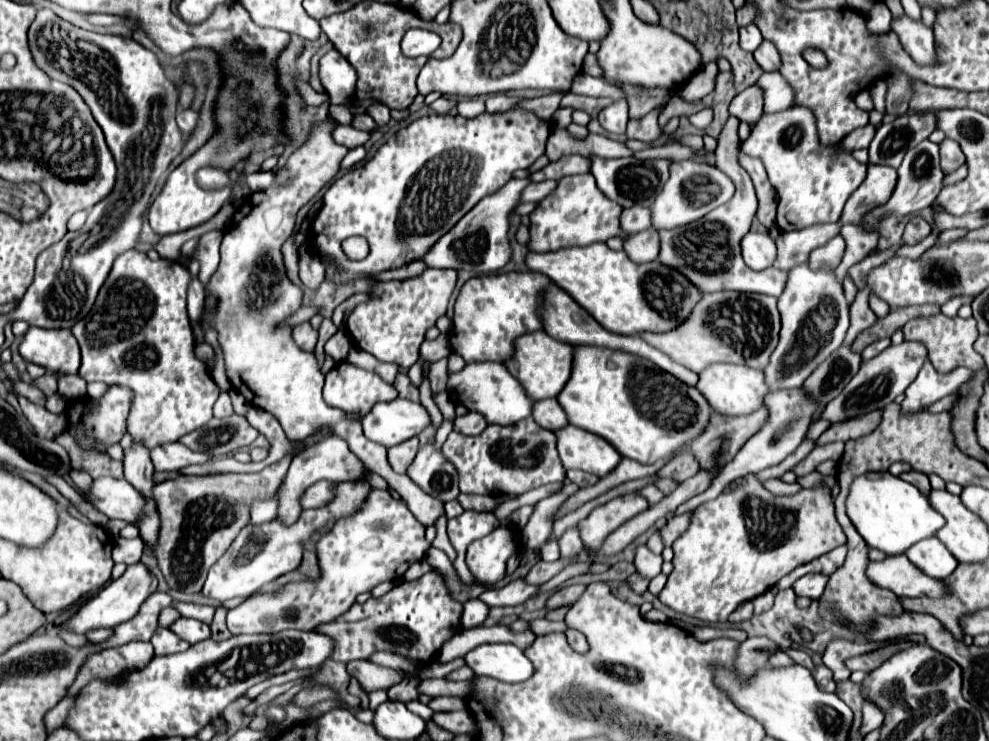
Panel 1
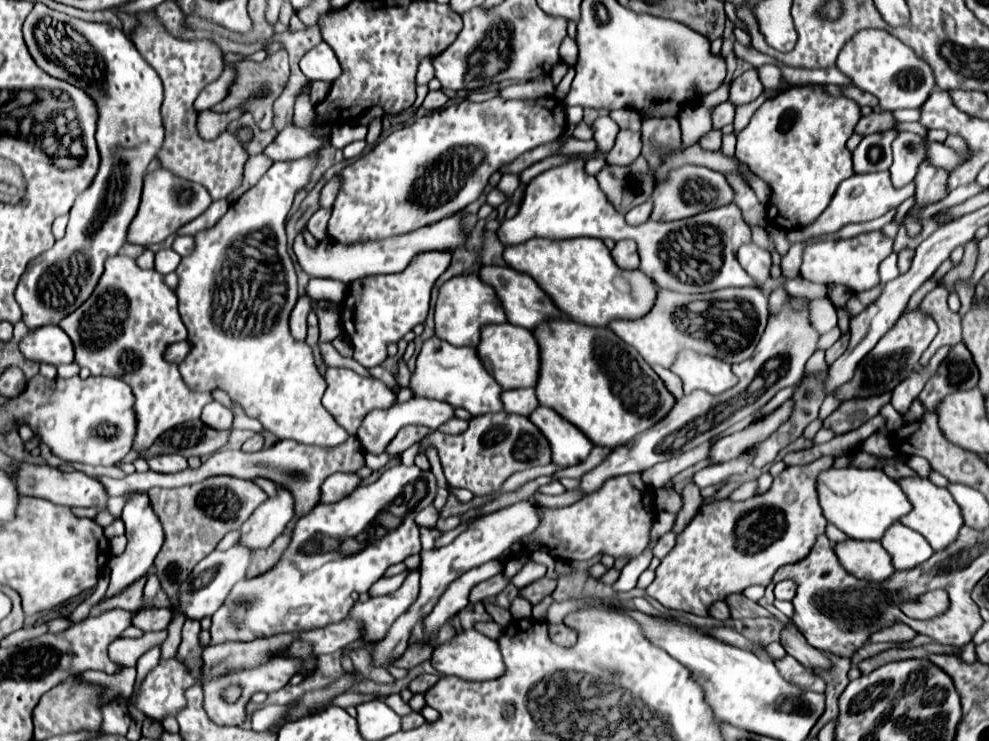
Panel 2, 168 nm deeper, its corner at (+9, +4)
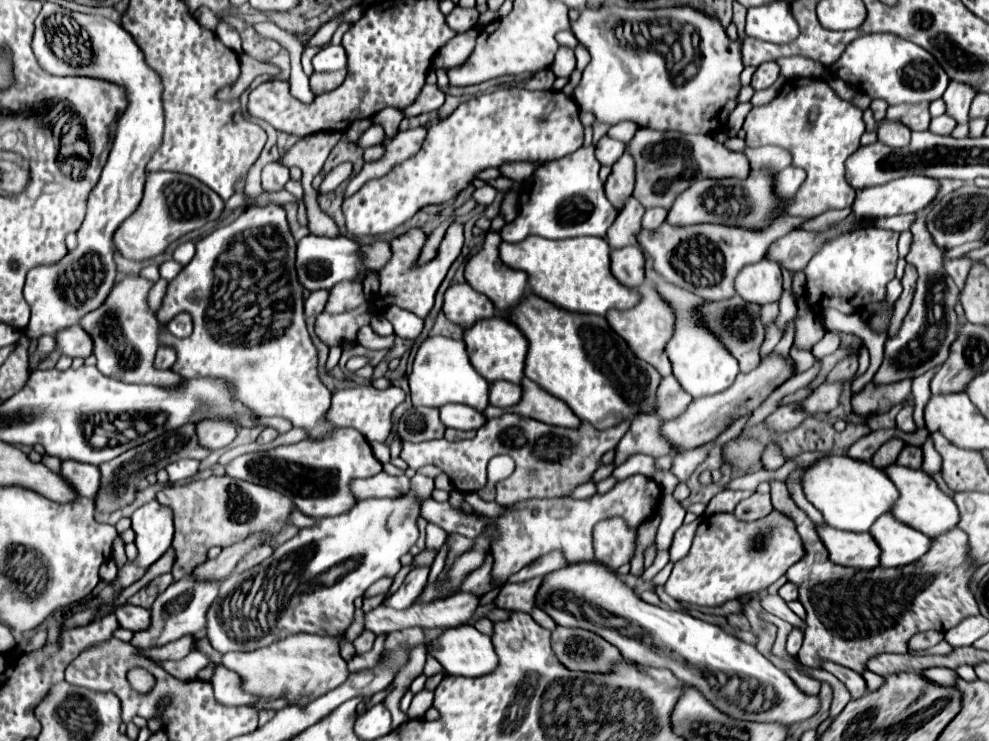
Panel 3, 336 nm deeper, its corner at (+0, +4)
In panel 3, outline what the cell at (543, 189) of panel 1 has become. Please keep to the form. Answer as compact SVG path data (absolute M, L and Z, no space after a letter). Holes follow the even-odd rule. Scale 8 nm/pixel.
M482 186L482 188L476 188L476 190L472 192L472 198L474 198L478 204L484 204L484 206L488 206L488 204L494 200L494 196L496 196L496 190L494 190L492 186Z

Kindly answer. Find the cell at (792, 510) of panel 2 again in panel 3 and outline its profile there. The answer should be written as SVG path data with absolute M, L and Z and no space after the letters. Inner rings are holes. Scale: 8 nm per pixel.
M776 510L756 522L740 522L734 514L714 514L700 522L688 556L684 556L682 560L678 560L674 564L674 570L668 578L668 582L664 584L664 590L676 600L712 608L712 606L720 606L728 600L740 598L744 594L766 590L772 582L776 582L782 574L786 574L786 570L794 562L798 562L802 556L804 556L804 546L800 544L796 526L792 524L792 520L788 520L788 516L784 516Z

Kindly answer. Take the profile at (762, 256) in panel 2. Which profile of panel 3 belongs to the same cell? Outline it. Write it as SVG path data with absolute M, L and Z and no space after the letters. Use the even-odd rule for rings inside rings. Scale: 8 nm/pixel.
M760 260L750 264L736 276L736 294L748 304L770 304L778 302L782 296L782 272L778 264Z

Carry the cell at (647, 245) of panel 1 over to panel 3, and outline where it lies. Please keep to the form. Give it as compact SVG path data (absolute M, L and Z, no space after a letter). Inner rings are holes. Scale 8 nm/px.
M636 246L610 252L610 270L620 284L636 290L644 282L644 256Z

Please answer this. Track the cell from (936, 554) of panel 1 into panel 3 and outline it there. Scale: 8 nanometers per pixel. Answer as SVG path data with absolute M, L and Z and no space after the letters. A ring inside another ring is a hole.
M890 512L882 514L870 528L872 538L880 546L880 566L904 566L928 552L930 538L902 524Z

